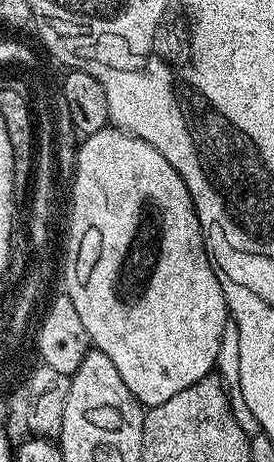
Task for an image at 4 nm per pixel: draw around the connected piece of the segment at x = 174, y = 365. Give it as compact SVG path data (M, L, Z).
M122 132L99 133L88 144L81 143L79 153L81 164L78 169L76 213L73 221L72 244L69 247L71 252L69 252L67 276L69 286L72 286L72 300L76 301L75 311L79 311L80 321L96 337L92 348L98 349L103 355L107 355L107 359L111 359L111 363L115 363L115 371L119 371L123 383L127 383L127 391L131 391L131 395L135 395L135 399L145 407L167 403L171 395L179 395L179 391L187 391L187 387L199 383L214 372L219 355L219 343L223 339L226 325L231 321L221 278L210 258L193 200L187 191L187 183L181 178L179 171L175 171L175 167L171 167L171 163L167 163L167 159L163 159L163 155L155 151L155 147L151 147L151 143L141 144L139 141L133 141L132 138L123 136Z

